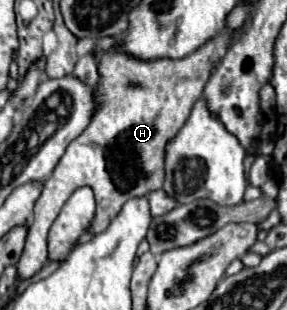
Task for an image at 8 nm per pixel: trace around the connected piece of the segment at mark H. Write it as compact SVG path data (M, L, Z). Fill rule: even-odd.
M222 32L206 46L182 60L140 62L120 52L104 54L100 58L102 78L96 94L100 108L96 110L88 128L66 148L52 176L44 182L42 194L34 206L34 218L30 222L26 248L18 262L18 278L34 276L48 262L48 230L56 220L62 204L78 186L92 186L94 190L96 218L90 226L94 234L100 234L110 226L126 200L146 196L162 188L162 180L166 176L166 144L174 140L174 132L186 124L190 108L202 96L212 68L226 54L232 38L234 34ZM132 82L140 86L132 88Z

